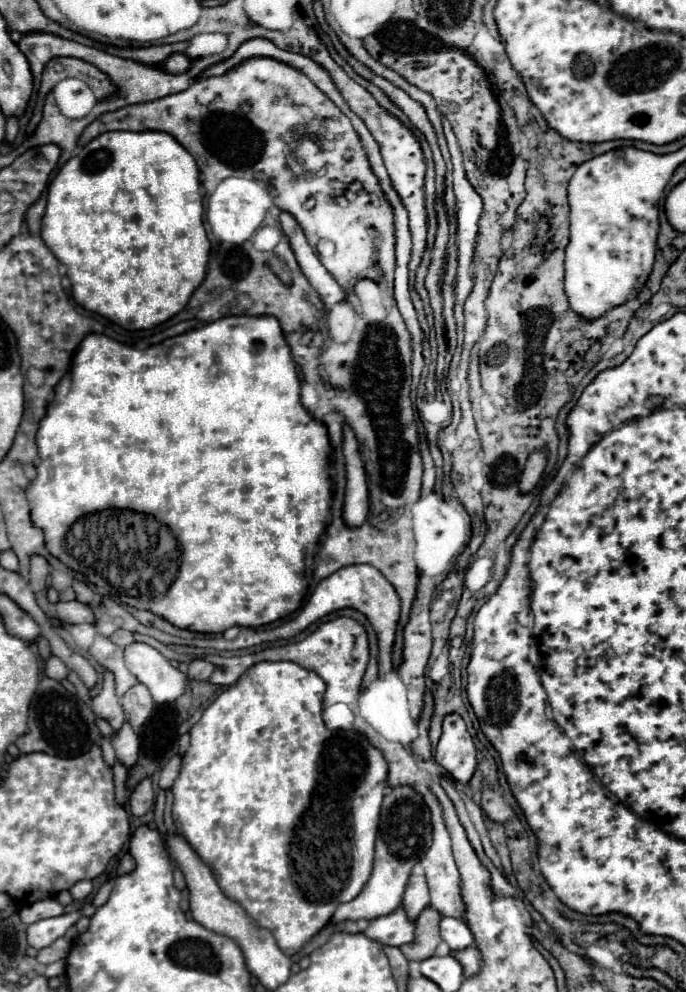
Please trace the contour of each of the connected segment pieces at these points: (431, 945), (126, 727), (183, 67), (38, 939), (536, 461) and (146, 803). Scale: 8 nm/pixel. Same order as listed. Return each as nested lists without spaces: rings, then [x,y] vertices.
[[[427,906],[419,918],[417,918],[417,934],[411,944],[403,944],[401,952],[407,956],[407,960],[427,960],[435,954],[437,946],[441,944],[441,932],[439,932],[439,920],[441,914]]]
[[[125,722],[121,726],[121,730],[117,730],[111,736],[111,746],[117,754],[117,760],[121,760],[125,766],[133,766],[137,762],[137,754],[139,754],[139,736],[135,734],[135,730],[131,728],[129,722]]]
[[[171,54],[171,56],[165,60],[163,68],[165,68],[167,72],[171,72],[171,74],[183,74],[183,72],[187,72],[187,70],[191,68],[191,60],[189,60],[185,54]]]
[[[71,912],[71,914],[63,914],[63,916],[39,920],[39,922],[35,922],[35,924],[29,926],[29,930],[27,930],[27,942],[29,942],[29,946],[33,946],[35,950],[47,948],[47,946],[51,946],[57,938],[65,936],[65,932],[67,932],[77,920],[79,920],[79,912]]]
[[[535,450],[531,452],[527,464],[525,464],[525,470],[523,470],[523,476],[521,476],[521,482],[519,482],[519,488],[521,492],[529,492],[537,486],[543,470],[547,466],[547,450]]]
[[[145,778],[135,786],[135,790],[129,796],[131,814],[145,814],[151,808],[153,800],[155,800],[155,794],[153,794],[153,788],[151,788],[151,780]]]

